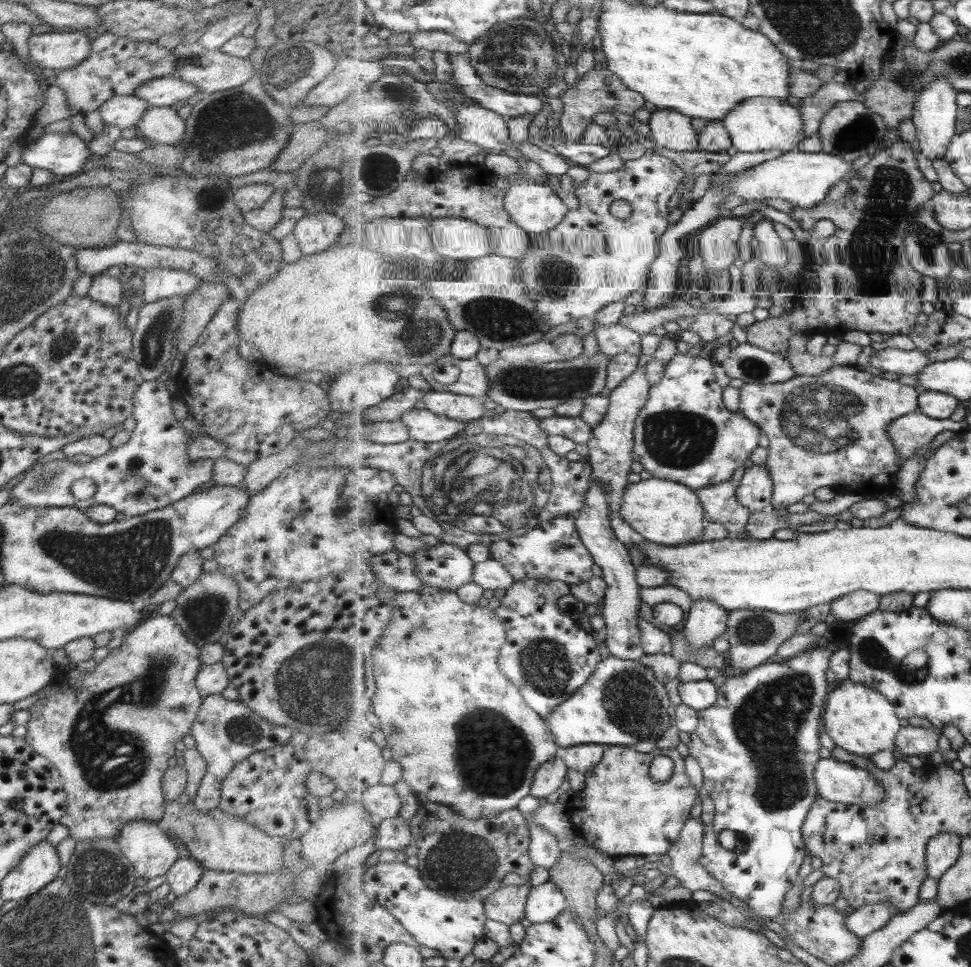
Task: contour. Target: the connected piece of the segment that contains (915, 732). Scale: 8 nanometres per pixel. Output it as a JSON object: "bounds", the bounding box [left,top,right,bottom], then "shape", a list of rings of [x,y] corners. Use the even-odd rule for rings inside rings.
{"bounds":[895,725,940,757],"shape":[[[907,725],[900,730],[897,741],[895,742],[896,749],[901,754],[907,756],[927,757],[934,752],[940,753],[940,735],[930,728],[922,728],[912,725]]]}

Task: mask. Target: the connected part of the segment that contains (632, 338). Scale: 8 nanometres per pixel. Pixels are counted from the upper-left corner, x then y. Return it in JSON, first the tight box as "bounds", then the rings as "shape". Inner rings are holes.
{"bounds":[593,322,642,356],"shape":[[[594,322],[593,333],[599,343],[599,350],[607,356],[621,353],[641,355],[642,335],[619,323],[609,326]]]}

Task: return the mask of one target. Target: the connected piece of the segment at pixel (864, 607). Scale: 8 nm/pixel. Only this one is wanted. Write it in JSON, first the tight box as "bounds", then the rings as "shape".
{"bounds":[830,590,881,622],"shape":[[[858,590],[830,603],[830,614],[838,622],[861,620],[879,609],[881,597],[881,594],[868,590]]]}

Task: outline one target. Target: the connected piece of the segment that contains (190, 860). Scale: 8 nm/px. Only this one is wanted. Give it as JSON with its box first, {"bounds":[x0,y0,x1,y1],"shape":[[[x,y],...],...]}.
{"bounds":[165,857,205,896],"shape":[[[177,857],[177,860],[173,862],[165,873],[170,892],[175,896],[181,896],[181,894],[189,892],[204,870],[205,868],[193,857]]]}

